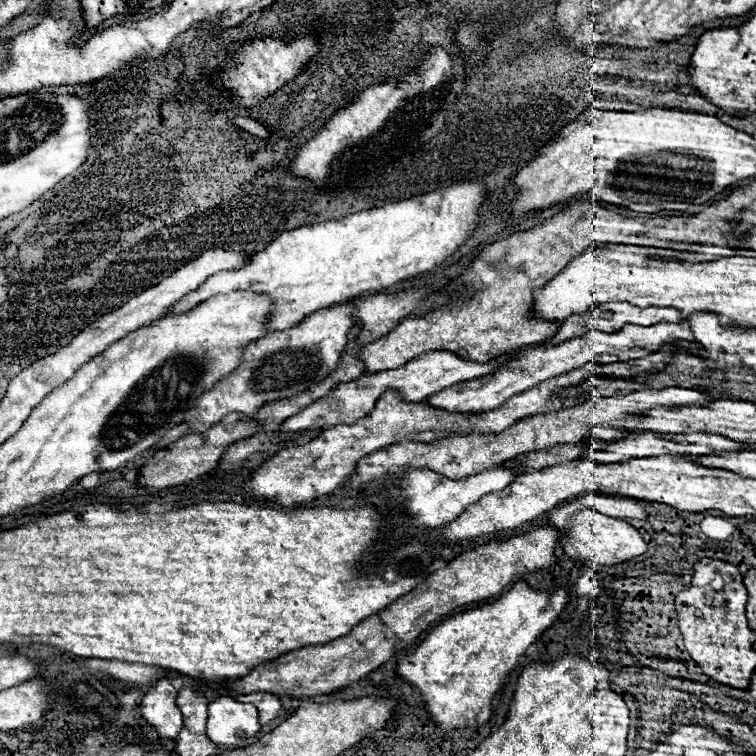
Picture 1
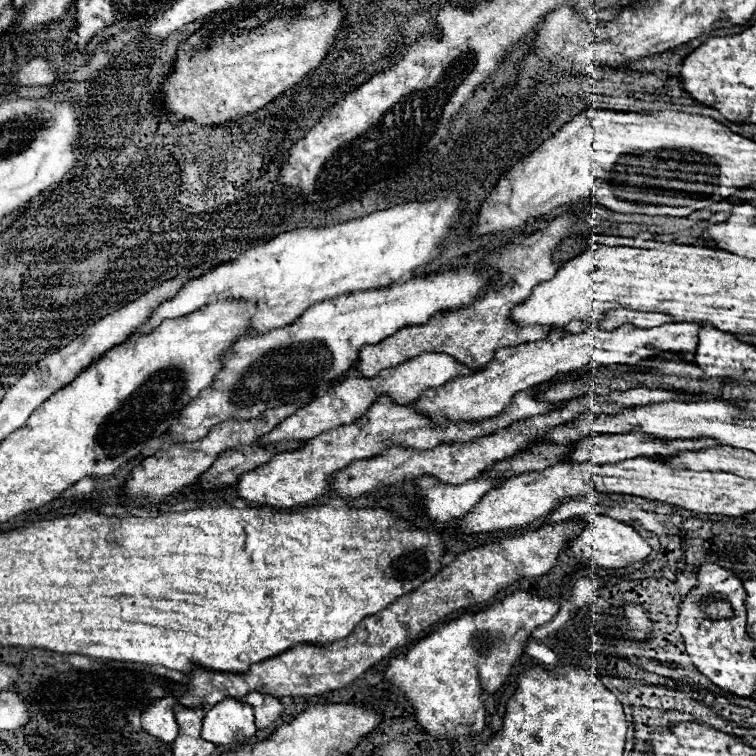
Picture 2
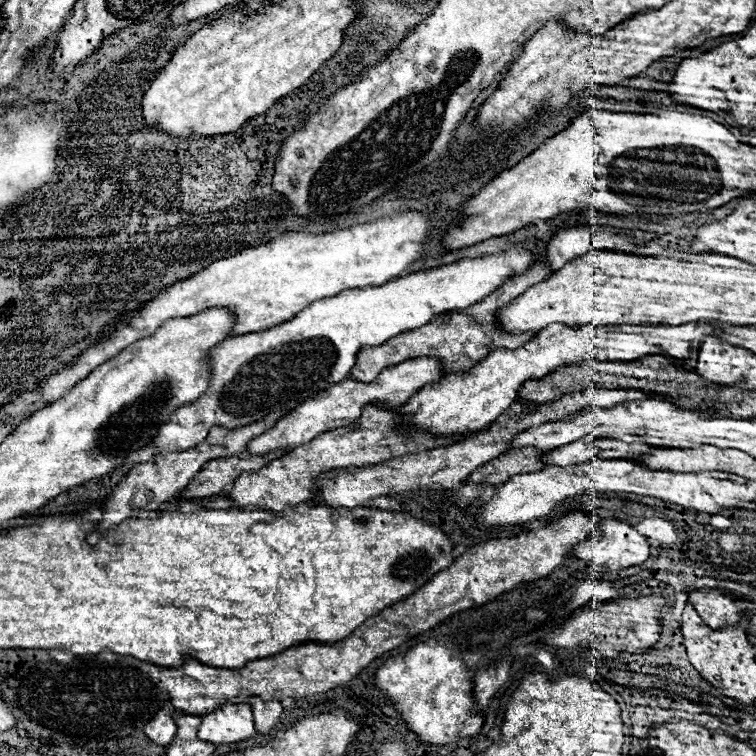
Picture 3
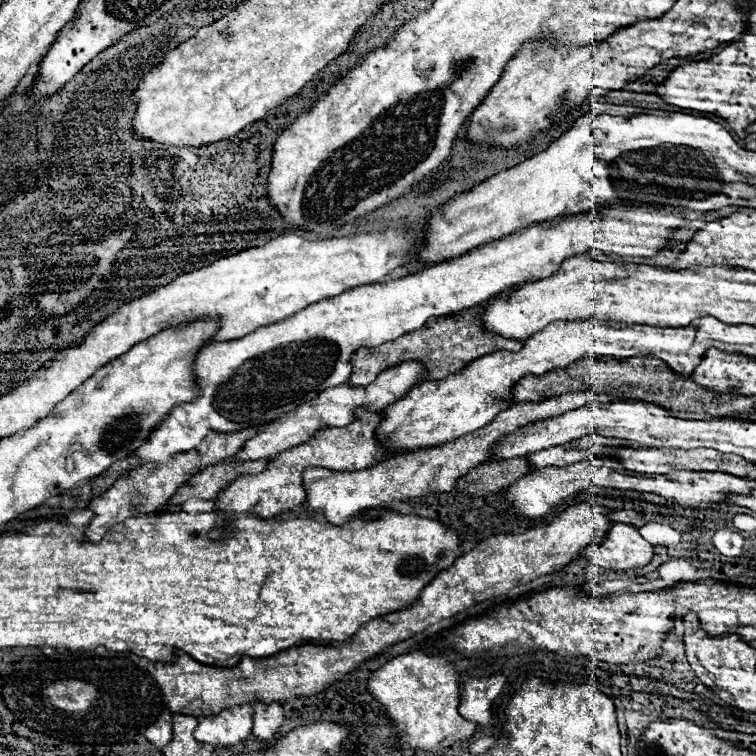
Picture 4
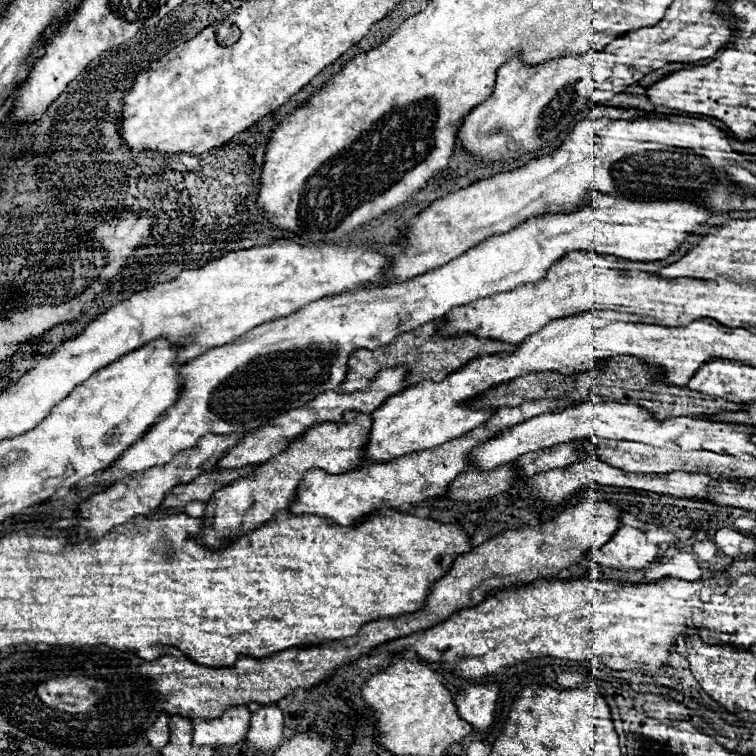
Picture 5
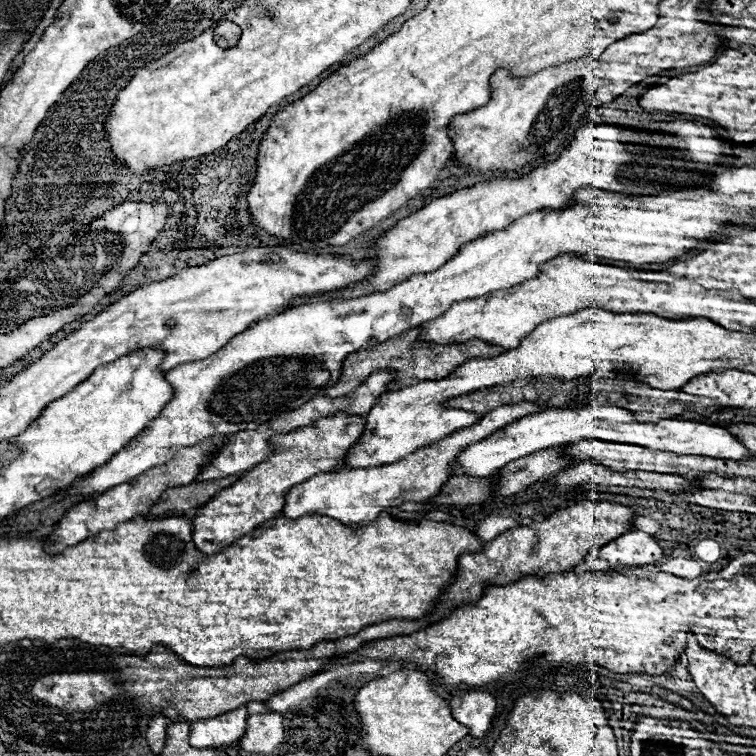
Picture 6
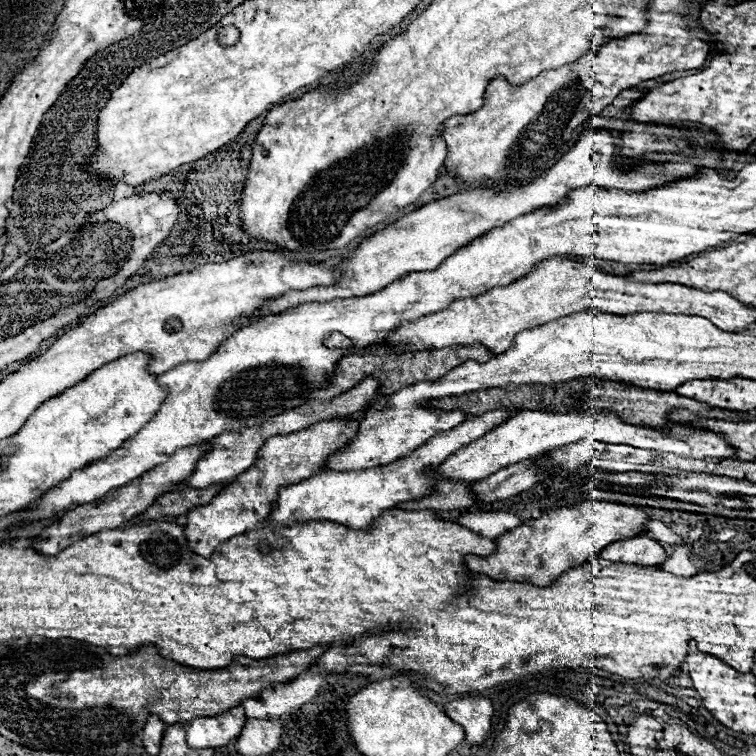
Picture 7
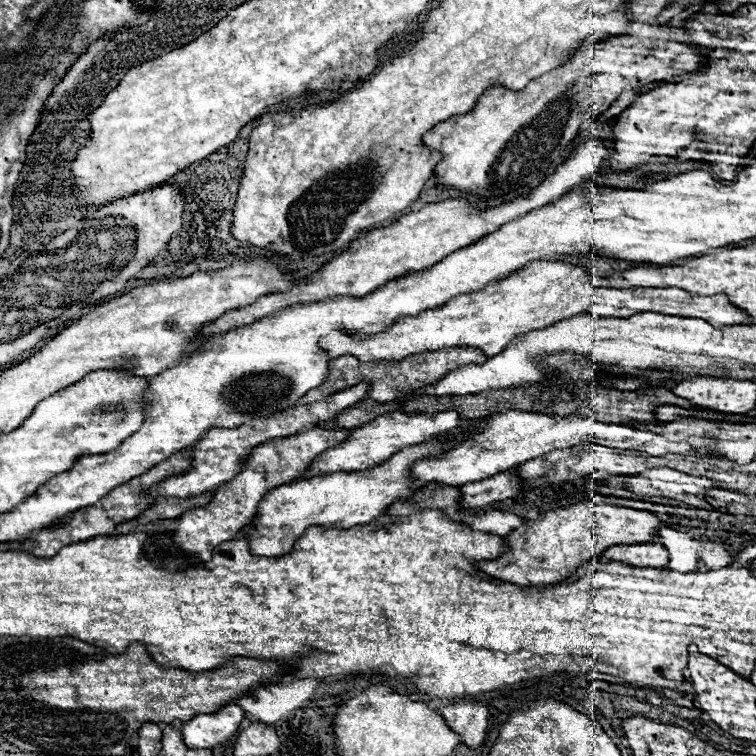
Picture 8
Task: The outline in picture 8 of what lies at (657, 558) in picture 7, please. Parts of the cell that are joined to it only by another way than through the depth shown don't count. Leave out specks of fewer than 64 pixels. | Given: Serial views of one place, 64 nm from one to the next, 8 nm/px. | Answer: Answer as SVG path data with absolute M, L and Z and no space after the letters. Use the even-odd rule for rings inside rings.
M620 544L608 548L602 556L632 568L666 568L670 562L670 554L662 544Z

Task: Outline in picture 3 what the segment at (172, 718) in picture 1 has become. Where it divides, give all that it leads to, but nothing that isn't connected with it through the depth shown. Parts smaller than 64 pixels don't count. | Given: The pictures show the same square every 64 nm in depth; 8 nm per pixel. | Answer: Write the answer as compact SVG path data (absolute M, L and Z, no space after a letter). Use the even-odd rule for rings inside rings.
M164 702L162 710L158 710L156 716L144 726L144 734L160 746L166 746L174 740L176 724L172 720L172 704L170 702Z

